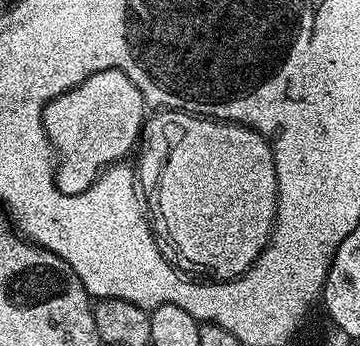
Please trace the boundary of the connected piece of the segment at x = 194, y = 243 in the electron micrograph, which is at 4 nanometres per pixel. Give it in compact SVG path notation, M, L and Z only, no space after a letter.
M160 109L152 114L155 115L146 119L141 135L143 155L137 165L137 178L142 193L155 201L155 210L162 218L163 234L179 257L178 265L200 270L217 282L243 277L271 241L279 207L277 168L271 143L248 126L187 114L184 110Z

